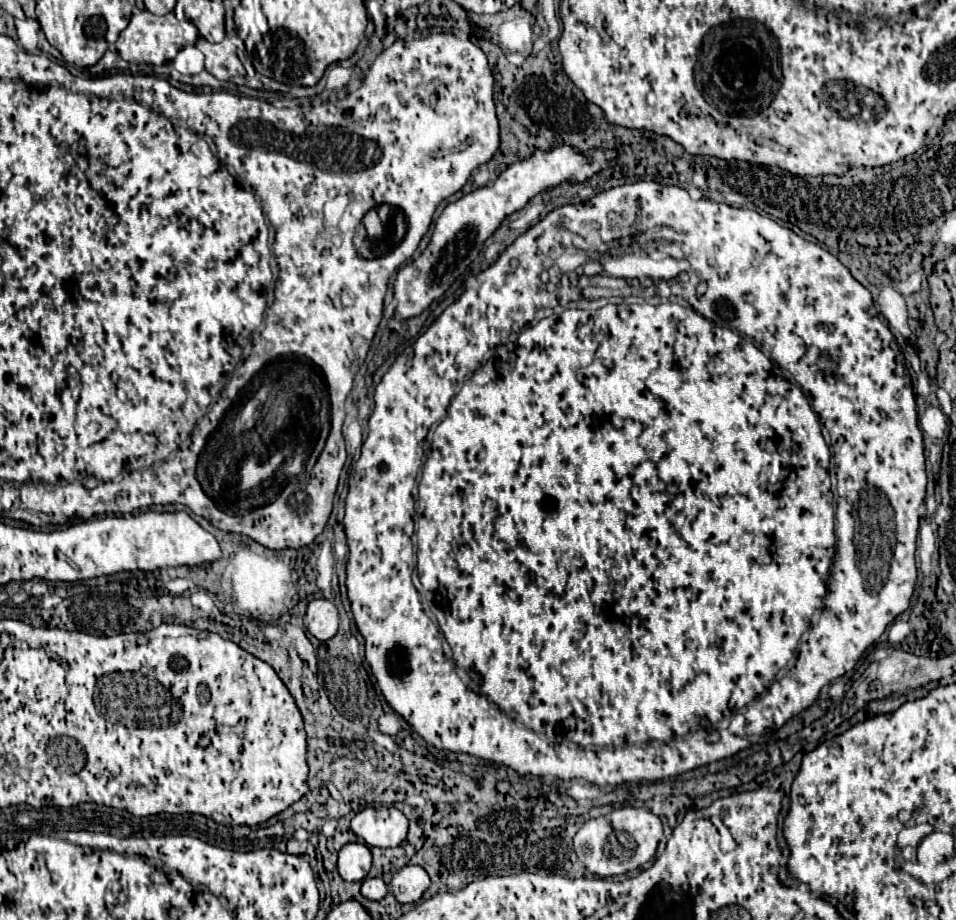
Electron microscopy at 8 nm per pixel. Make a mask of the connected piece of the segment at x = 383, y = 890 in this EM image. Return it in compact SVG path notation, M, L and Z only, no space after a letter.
M365 878L361 884L361 894L367 900L381 900L387 894L387 886L381 878Z

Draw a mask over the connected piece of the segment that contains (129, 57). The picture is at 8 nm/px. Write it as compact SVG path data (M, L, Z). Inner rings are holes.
M135 10L135 14L129 20L129 26L119 34L119 40L115 42L115 48L119 56L127 62L135 64L165 64L177 56L177 52L183 46L195 44L199 38L199 32L189 20L178 20L173 12L165 16L155 16L147 10Z

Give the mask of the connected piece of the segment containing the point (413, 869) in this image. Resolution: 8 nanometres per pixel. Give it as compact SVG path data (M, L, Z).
M405 866L401 868L393 880L391 880L391 890L397 902L401 904L415 904L423 892L429 888L431 880L429 874L421 866Z

